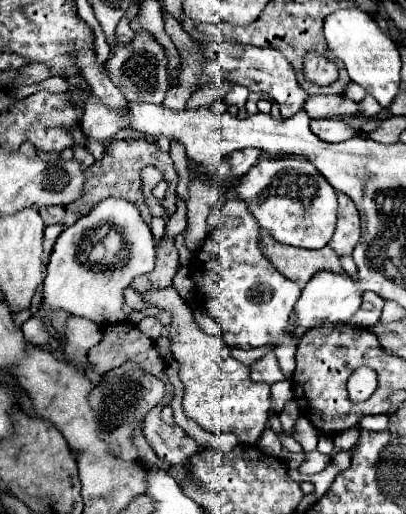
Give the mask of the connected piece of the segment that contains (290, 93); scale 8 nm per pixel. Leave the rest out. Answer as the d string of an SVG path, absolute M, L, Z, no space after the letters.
M225 39L211 41L211 43L201 43L201 49L203 49L207 61L205 61L201 77L199 77L199 87L205 85L211 77L229 79L237 85L249 87L251 91L271 93L271 97L279 103L279 109L281 109L283 117L293 117L293 113L299 113L303 109L309 93L299 85L293 65L289 65L285 55L279 53L277 49L241 45L241 43L233 43L233 41L225 41Z

